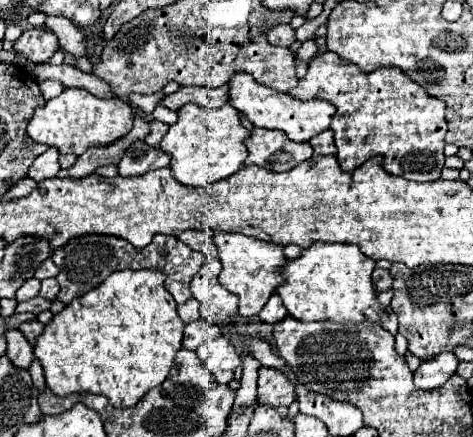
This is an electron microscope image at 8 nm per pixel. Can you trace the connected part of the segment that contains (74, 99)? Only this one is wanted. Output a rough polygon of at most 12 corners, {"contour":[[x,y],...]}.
{"contour":[[65,88],[27,124],[31,140],[83,154],[129,132],[119,98]]}

